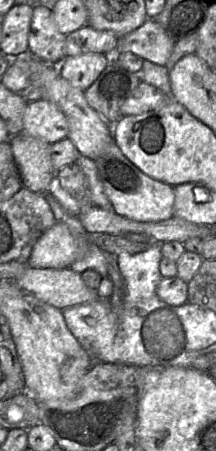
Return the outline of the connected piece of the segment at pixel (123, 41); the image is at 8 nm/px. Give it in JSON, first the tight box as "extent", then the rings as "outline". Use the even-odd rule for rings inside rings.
{"extent":[115,18,175,66],"outline":[[[147,18],[139,28],[118,36],[115,51],[131,52],[144,60],[164,66],[171,55],[174,44],[175,42],[155,19]]]}

